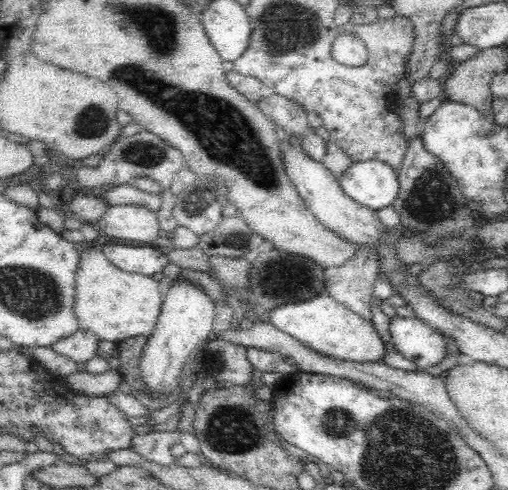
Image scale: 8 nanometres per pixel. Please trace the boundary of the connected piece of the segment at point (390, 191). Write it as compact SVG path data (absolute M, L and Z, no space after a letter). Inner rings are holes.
M378 160L352 162L337 182L346 198L374 211L392 205L399 190L397 171Z

